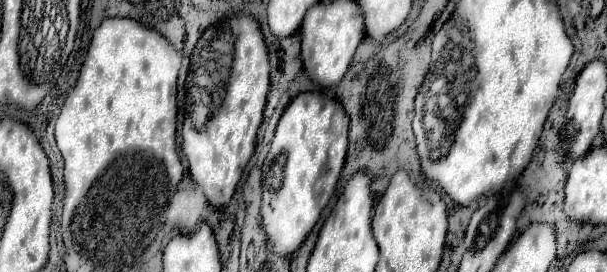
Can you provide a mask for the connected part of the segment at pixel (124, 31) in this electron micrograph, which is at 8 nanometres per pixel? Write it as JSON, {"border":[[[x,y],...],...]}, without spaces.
{"border":[[[109,17],[95,29],[77,85],[69,93],[55,123],[57,147],[65,161],[61,231],[69,253],[73,253],[71,215],[77,215],[77,205],[89,193],[91,185],[109,165],[117,165],[117,157],[125,149],[149,149],[149,153],[157,153],[165,161],[173,185],[181,181],[183,165],[175,141],[179,67],[181,53],[161,33],[143,27],[135,19]]]}

